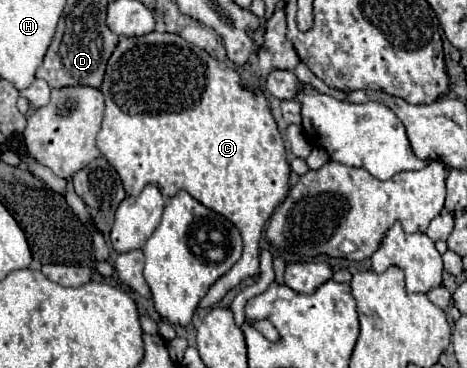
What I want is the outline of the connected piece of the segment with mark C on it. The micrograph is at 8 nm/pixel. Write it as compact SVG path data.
M149 32L133 38L121 36L107 62L101 90L105 96L105 118L97 134L97 146L111 166L115 166L127 194L141 194L147 184L159 186L163 198L187 190L203 206L231 220L243 234L243 256L199 302L199 308L211 308L233 286L259 274L259 240L263 226L289 192L291 166L265 94L259 88L243 86L237 70L223 66L205 50L169 32Z

